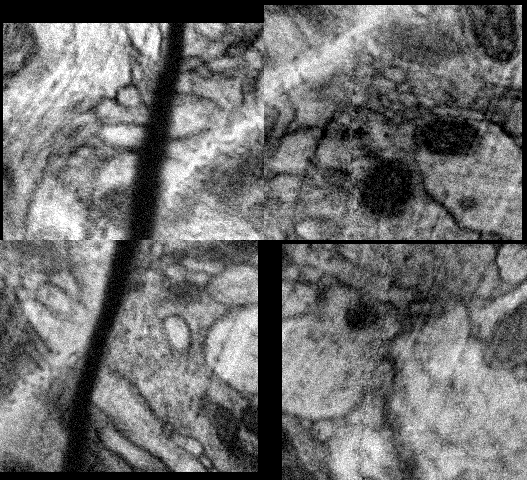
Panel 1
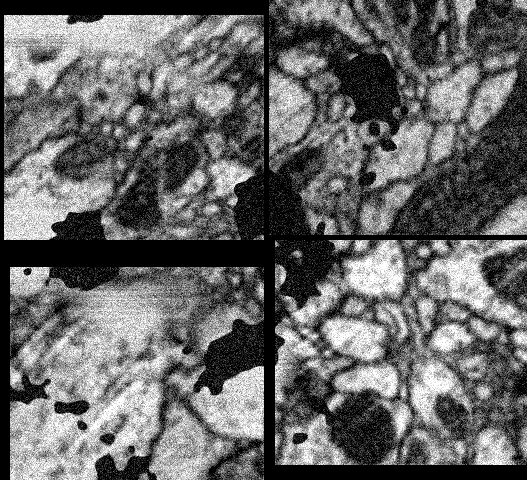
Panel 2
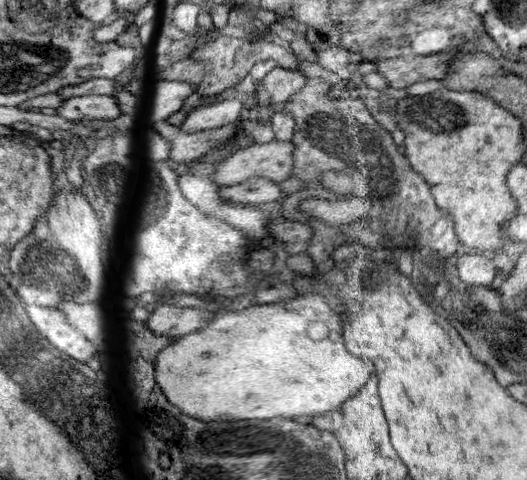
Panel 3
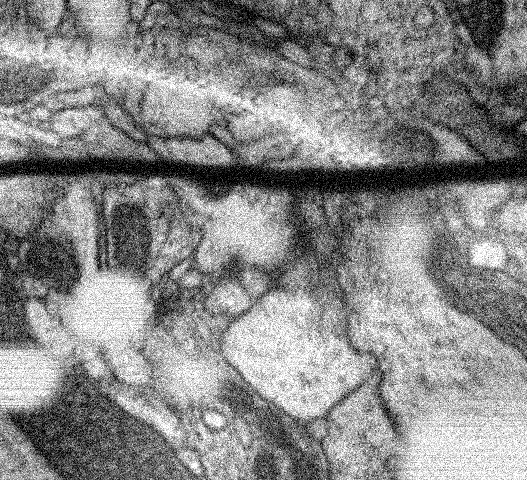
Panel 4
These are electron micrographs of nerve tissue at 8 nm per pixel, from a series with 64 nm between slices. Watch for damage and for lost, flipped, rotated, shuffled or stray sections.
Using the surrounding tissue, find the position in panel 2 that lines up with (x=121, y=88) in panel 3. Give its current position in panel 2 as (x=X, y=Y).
(x=432, y=316)

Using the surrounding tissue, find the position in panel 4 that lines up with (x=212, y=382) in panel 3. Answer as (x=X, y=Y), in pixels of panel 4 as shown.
(x=268, y=363)

